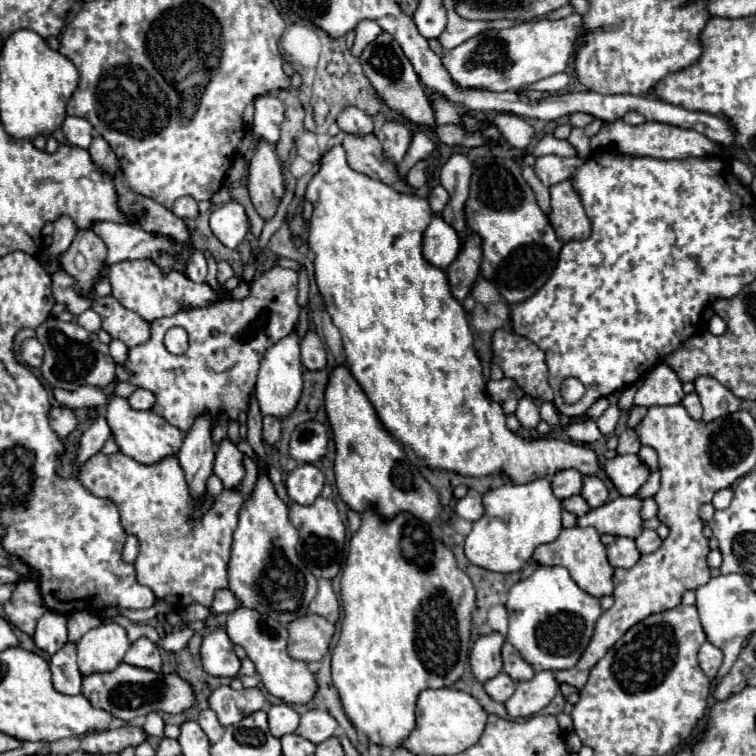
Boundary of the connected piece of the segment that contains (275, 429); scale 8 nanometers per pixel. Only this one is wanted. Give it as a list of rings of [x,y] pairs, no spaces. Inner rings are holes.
[[[264,416],[262,436],[268,444],[276,444],[280,440],[280,420],[276,416]]]

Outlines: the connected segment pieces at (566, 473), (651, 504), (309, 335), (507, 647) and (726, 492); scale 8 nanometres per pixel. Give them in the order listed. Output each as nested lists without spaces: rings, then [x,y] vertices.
[[[560,470],[552,476],[552,492],[558,500],[580,494],[582,490],[582,474],[578,470]]]
[[[644,498],[644,500],[642,500],[642,510],[640,510],[642,520],[654,518],[654,516],[656,516],[656,510],[658,510],[658,506],[656,506],[654,498]]]
[[[308,330],[304,338],[300,340],[300,352],[302,352],[302,366],[308,370],[320,370],[326,366],[326,350],[322,338]]]
[[[504,642],[504,646],[502,646],[502,660],[504,660],[504,672],[514,682],[526,682],[534,676],[532,666],[528,662],[524,662],[524,658],[520,658],[520,654],[516,652],[516,648],[510,642]]]
[[[724,488],[724,490],[718,490],[712,499],[712,504],[716,510],[724,510],[730,506],[732,502],[732,496],[734,496],[734,490],[732,488]]]

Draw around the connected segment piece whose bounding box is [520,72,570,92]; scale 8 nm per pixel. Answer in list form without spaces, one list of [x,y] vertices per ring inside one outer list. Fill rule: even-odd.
[[[560,72],[560,74],[554,74],[552,78],[544,78],[540,82],[534,82],[532,86],[524,86],[520,90],[540,90],[540,92],[562,92],[566,86],[568,86],[568,74]]]

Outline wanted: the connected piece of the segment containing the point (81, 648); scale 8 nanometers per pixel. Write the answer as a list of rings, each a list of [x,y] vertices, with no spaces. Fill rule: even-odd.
[[[102,622],[88,630],[76,644],[78,668],[82,674],[114,670],[130,648],[126,630],[116,622]]]

